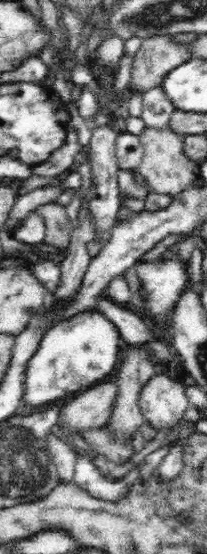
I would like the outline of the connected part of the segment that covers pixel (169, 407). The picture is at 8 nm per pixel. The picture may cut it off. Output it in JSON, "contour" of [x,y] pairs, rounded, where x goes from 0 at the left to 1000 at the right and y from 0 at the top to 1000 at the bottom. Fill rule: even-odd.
{"contour":[[[749,675],[671,709],[671,735],[696,755],[758,774],[865,764],[894,738],[923,735],[884,684],[855,686],[807,675]]]}

